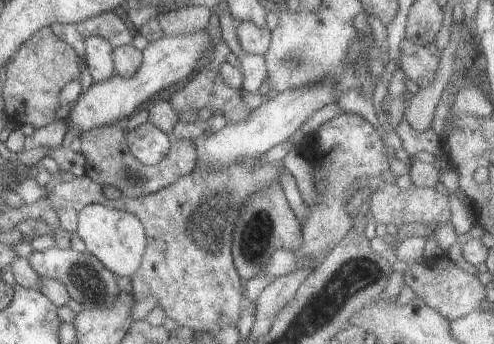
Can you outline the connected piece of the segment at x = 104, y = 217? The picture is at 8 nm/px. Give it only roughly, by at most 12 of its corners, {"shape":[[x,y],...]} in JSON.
{"shape":[[90,203],[76,213],[86,253],[117,278],[146,248],[132,213]]}

